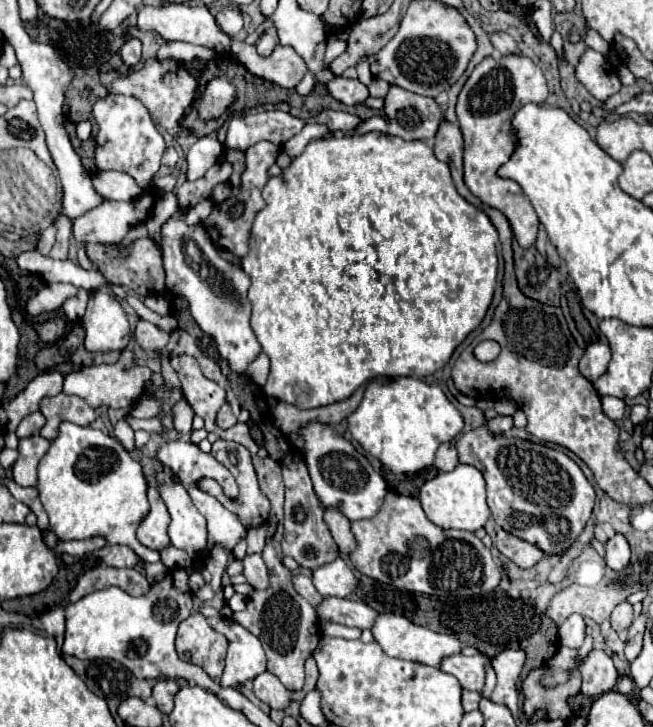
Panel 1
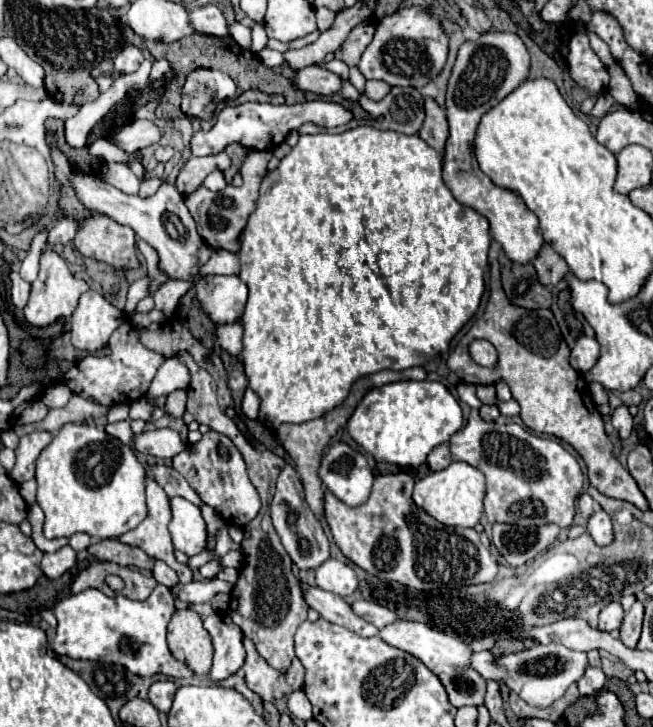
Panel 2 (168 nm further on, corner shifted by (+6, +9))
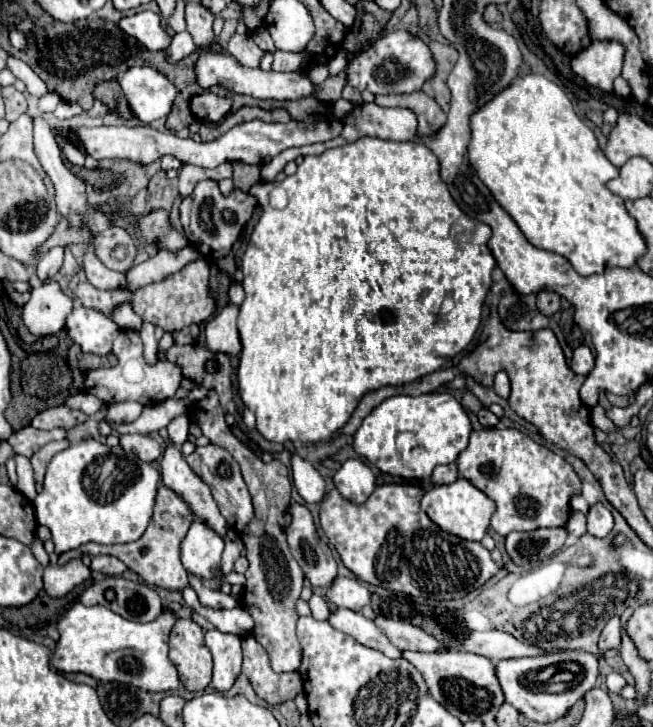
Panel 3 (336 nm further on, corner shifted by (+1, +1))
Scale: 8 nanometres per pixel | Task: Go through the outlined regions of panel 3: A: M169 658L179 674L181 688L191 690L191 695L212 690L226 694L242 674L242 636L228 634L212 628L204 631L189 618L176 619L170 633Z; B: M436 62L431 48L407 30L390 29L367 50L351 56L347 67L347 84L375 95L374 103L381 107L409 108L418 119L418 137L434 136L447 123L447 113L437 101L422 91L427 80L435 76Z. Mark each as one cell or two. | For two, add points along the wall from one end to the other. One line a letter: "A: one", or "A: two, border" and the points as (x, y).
A: two, border (204, 631), (204, 644), (210, 651), (213, 665), (210, 685)
B: two, border (421, 91), (398, 93), (375, 95)

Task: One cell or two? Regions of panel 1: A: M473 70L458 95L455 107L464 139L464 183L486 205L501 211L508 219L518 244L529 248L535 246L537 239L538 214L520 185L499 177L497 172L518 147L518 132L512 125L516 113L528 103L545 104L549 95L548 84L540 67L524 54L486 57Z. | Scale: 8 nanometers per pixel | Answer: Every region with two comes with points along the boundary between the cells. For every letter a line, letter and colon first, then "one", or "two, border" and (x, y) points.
A: one

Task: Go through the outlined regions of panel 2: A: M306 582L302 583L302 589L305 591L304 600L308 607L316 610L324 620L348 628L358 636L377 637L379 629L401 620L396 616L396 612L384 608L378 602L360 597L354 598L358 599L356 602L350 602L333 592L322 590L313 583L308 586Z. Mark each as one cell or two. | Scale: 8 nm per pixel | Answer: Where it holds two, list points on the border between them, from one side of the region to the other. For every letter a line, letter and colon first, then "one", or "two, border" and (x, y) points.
A: two, border (351, 602), (350, 606), (352, 609), (378, 629)

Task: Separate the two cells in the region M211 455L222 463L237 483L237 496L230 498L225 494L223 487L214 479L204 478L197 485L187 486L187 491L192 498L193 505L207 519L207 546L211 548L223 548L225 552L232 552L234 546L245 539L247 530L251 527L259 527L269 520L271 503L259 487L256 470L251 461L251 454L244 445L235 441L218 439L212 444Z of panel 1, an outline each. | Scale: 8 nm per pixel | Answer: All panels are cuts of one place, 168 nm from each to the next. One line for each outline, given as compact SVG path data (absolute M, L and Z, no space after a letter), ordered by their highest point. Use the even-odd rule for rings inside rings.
M218 439L218 441L212 444L211 455L214 456L219 463L222 463L234 477L238 488L237 496L236 498L228 497L228 495L225 494L223 487L221 487L216 480L210 478L200 479L197 483L198 488L218 499L228 511L232 511L232 513L236 514L236 516L240 518L242 525L246 527L246 530L251 527L259 527L267 522L267 520L269 520L271 503L270 500L266 498L266 495L260 490L256 470L253 461L251 461L250 451L248 451L244 445L240 445L240 443L236 443L235 441Z
M197 485L187 486L187 491L193 505L207 519L208 548L217 547L232 552L234 546L247 536L246 527L242 525L240 518Z

